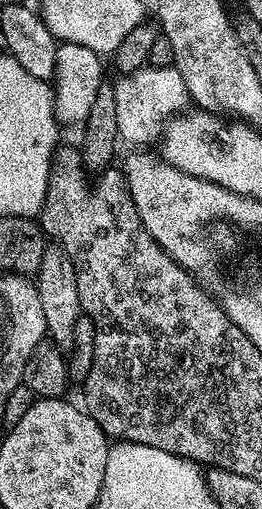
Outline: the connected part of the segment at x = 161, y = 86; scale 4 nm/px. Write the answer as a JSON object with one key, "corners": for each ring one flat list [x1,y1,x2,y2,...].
{"corners":[[174,67,168,68,138,68,129,74,122,74,119,80,113,81,114,93,116,94,116,126,118,127,119,137,126,140,130,146,150,146,150,143,157,141,163,133,164,123,176,113,179,113,188,102,188,93,184,86,184,78]]}

